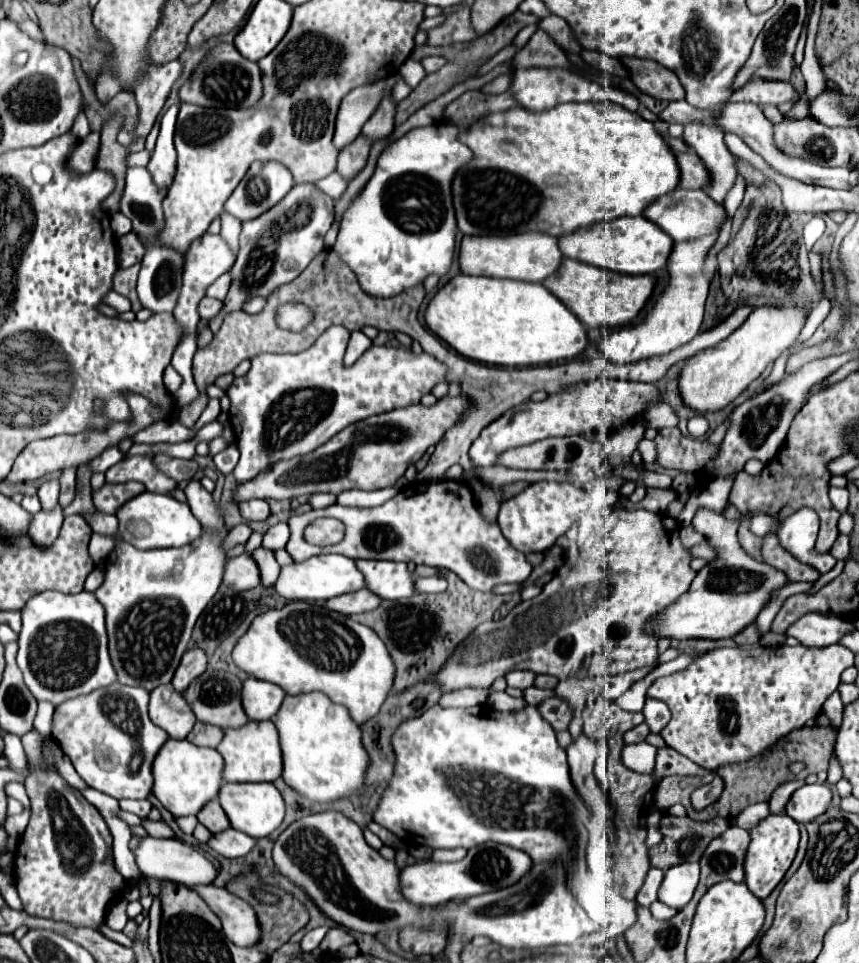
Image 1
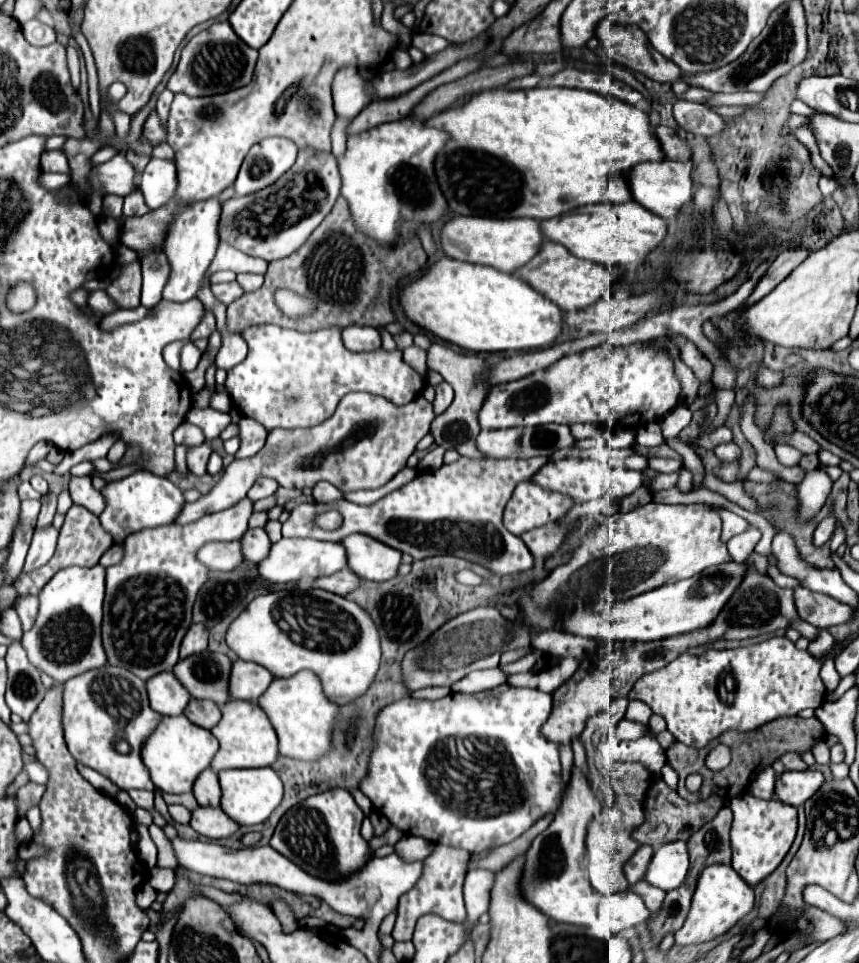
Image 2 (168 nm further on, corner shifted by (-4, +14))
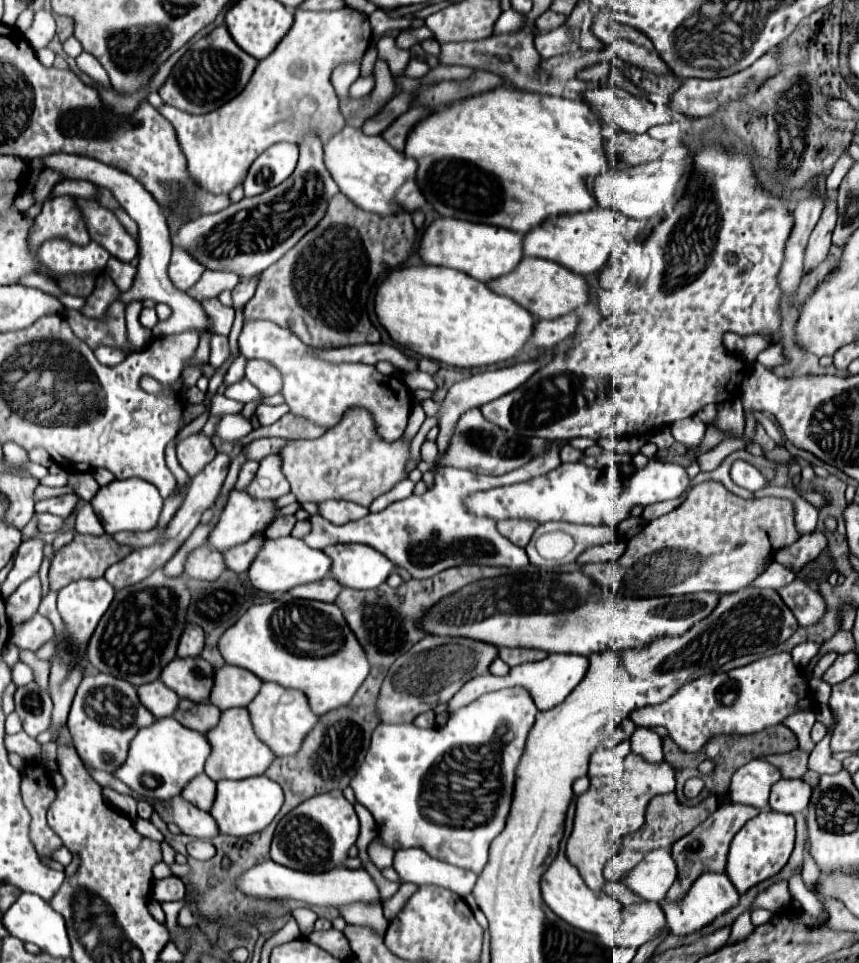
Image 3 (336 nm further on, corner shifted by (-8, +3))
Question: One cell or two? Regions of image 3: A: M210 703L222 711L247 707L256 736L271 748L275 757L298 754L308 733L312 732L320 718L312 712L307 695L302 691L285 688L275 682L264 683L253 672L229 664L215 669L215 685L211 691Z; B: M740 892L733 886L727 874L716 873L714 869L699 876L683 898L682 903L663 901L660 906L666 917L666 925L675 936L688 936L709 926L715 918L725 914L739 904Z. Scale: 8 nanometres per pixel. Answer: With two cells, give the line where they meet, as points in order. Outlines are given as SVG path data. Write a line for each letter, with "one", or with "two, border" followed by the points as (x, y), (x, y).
A: two, border (264, 683), (255, 695), (245, 706)
B: one

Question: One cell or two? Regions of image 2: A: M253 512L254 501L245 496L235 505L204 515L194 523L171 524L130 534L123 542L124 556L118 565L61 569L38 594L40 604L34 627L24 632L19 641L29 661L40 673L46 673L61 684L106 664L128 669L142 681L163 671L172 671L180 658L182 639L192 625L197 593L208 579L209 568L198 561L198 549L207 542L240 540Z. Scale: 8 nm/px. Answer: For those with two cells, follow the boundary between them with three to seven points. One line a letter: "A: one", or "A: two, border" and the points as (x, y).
A: two, border (106, 568), (105, 591), (101, 608), (100, 639), (108, 663)

